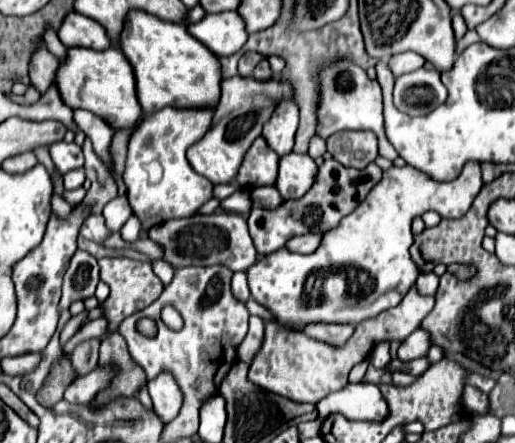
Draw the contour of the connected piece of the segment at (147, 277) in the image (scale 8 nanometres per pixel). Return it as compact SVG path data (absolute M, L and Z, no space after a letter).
M118 256L118 258L100 258L98 266L100 266L100 280L110 286L110 296L102 304L104 314L110 320L108 330L116 330L124 318L150 306L160 296L160 292L164 290L164 284L152 272L150 262L138 262L138 260L130 260L126 256Z

